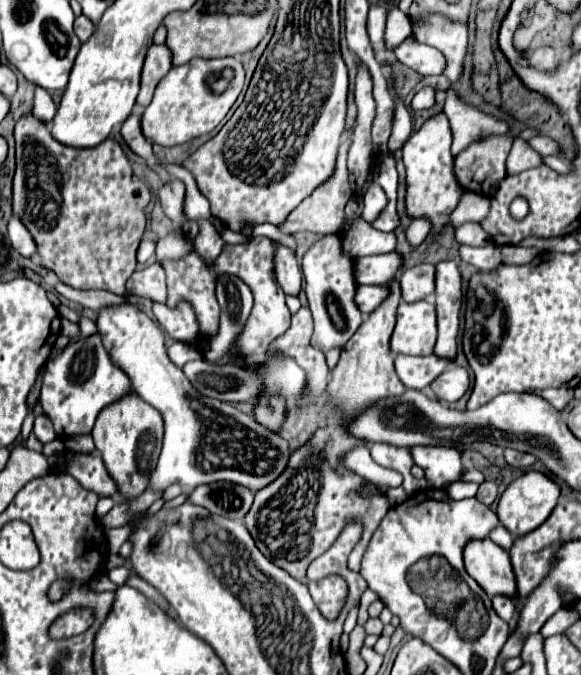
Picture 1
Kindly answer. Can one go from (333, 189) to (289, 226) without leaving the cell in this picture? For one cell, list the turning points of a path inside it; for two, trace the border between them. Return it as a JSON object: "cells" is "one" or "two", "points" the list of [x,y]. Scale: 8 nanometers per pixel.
{"cells":"one","points":[[319,215]]}

